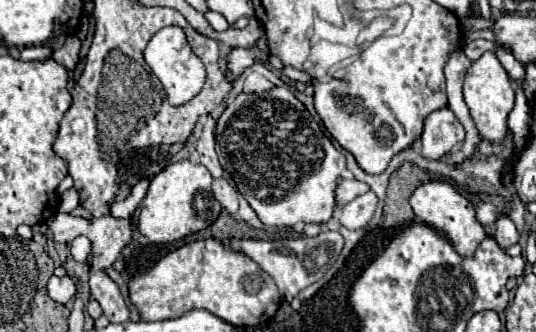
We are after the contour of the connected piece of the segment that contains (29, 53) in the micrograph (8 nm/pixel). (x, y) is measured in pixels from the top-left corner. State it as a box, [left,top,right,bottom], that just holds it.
[21,47,53,61]

